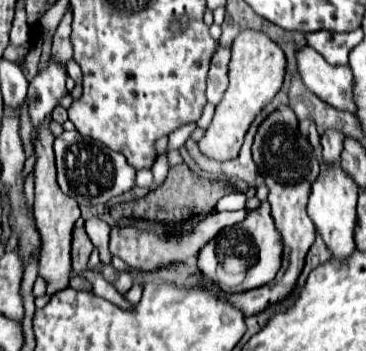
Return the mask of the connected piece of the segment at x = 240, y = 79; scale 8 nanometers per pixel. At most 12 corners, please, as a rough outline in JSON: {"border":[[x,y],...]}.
{"border":[[255,29],[233,41],[229,87],[199,141],[237,157],[249,125],[279,93],[287,57]]}

